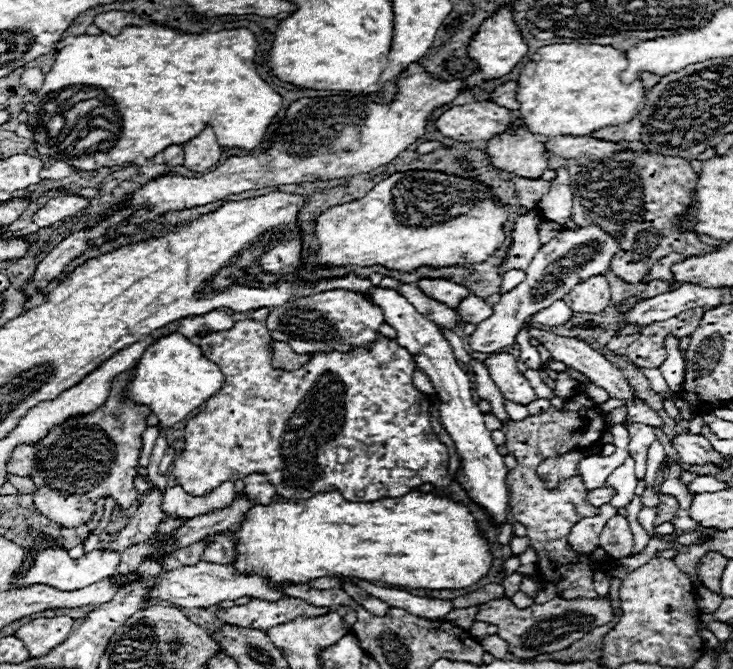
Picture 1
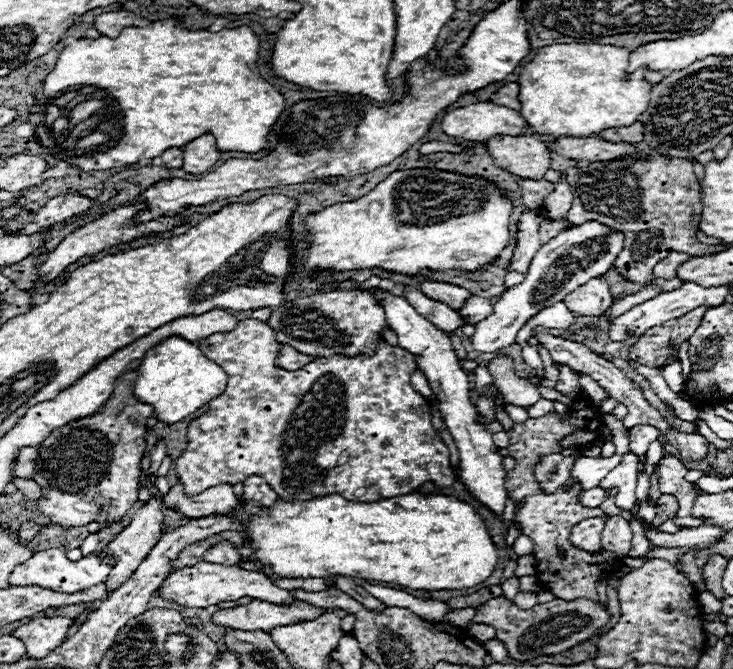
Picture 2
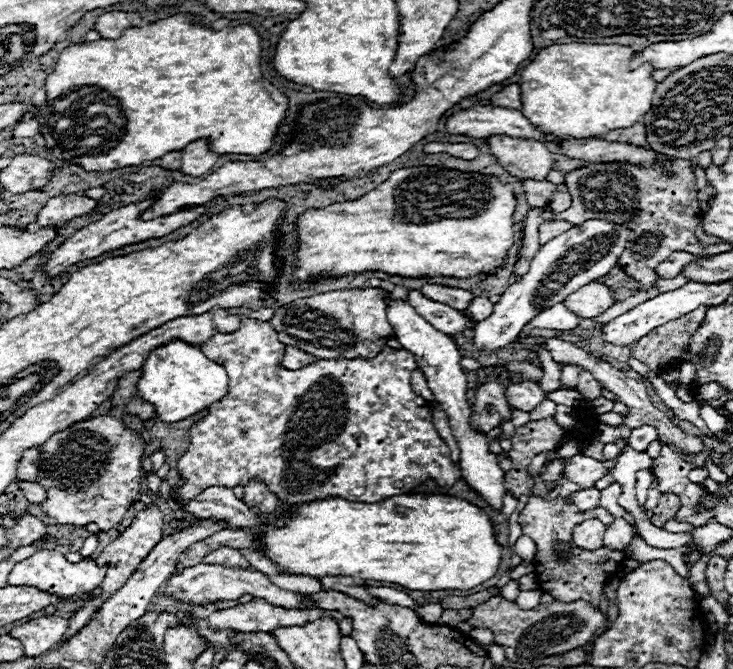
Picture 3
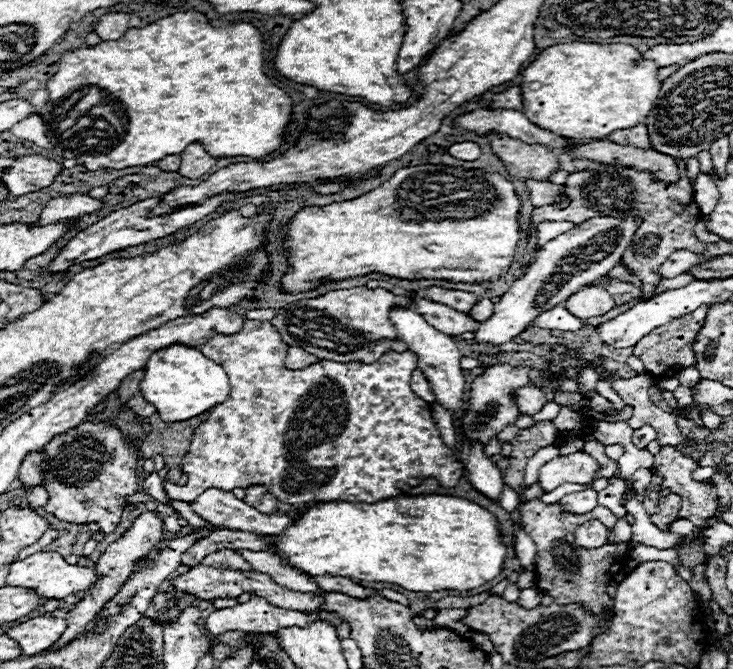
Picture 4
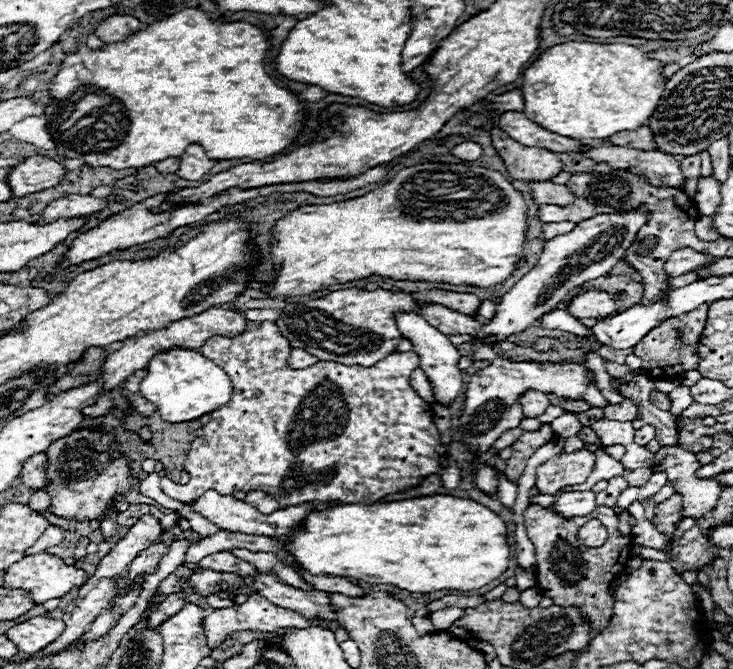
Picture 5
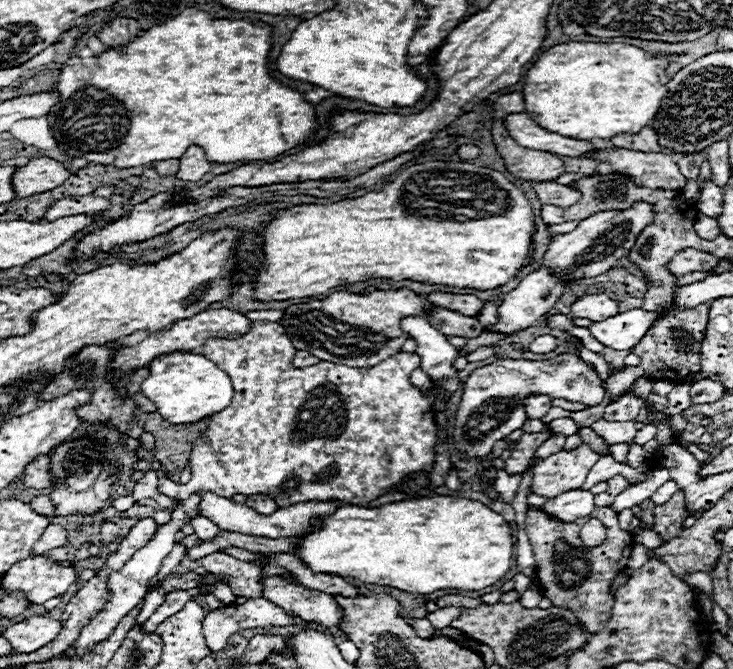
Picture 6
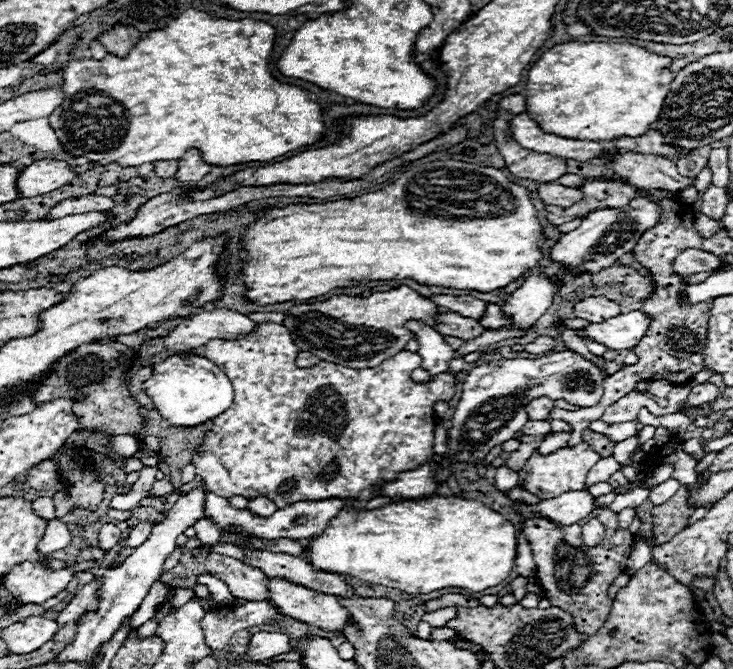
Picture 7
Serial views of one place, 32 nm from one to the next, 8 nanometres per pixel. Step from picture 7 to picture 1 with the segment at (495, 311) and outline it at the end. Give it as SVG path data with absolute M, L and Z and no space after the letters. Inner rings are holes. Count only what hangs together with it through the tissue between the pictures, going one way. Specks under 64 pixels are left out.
M470 294L460 306L458 306L458 314L464 322L470 322L470 324L478 324L482 322L484 318L492 316L492 306L484 300L484 298L478 298L474 294Z

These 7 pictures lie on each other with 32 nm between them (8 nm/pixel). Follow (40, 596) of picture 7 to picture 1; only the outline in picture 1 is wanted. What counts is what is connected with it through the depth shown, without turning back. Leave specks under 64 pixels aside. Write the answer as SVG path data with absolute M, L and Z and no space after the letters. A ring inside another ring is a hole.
M44 550L36 556L36 560L32 562L30 570L22 574L22 578L16 578L12 574L10 582L12 584L18 584L18 586L32 586L32 584L44 584L44 586L52 586L56 590L80 590L80 588L86 588L94 582L100 582L104 578L108 578L114 568L118 566L120 562L120 556L116 552L102 552L102 550L94 550L94 552L88 552L84 554L82 558L78 560L72 560L66 550Z

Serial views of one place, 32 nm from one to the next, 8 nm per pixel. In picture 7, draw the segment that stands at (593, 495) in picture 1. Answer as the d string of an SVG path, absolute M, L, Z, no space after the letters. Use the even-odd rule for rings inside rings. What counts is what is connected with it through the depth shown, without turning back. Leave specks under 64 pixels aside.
M588 490L568 492L550 500L542 500L538 504L522 504L522 516L530 518L530 514L538 514L560 526L570 526L586 518L594 510L592 502L594 496L588 494Z

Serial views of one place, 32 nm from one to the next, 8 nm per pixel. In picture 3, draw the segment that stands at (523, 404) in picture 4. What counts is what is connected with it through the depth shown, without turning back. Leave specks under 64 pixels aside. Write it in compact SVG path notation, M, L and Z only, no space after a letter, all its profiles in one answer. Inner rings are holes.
M522 382L522 384L512 384L508 388L508 400L518 410L532 412L542 400L546 400L546 396L544 396L544 392L540 390L538 384L534 384L534 382Z

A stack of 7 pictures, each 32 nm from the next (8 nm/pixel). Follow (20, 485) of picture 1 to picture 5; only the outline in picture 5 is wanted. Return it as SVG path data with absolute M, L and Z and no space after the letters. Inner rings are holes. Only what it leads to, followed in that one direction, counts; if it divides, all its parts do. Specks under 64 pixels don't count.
M38 490L32 498L30 498L30 506L36 512L50 512L50 496L44 490Z

